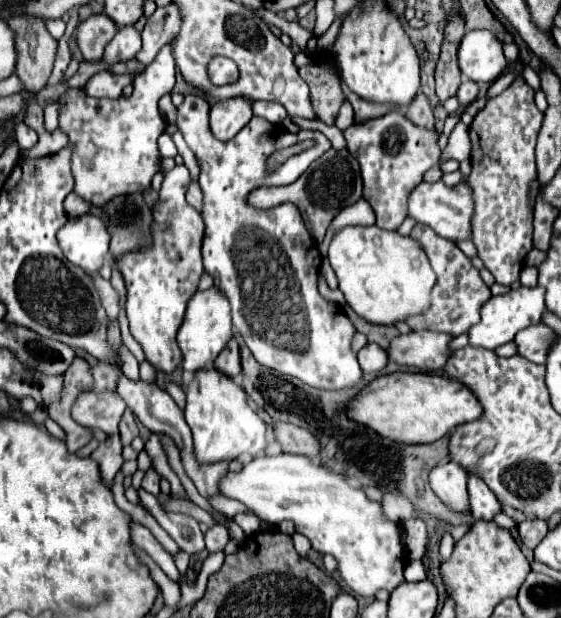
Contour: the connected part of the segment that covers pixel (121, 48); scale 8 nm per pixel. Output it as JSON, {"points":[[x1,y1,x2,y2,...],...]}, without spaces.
{"points":[[123,26,115,34,115,38,105,46,105,54,101,56,101,64,107,70,117,62,133,60,139,50,141,50,141,34,133,26]]}

